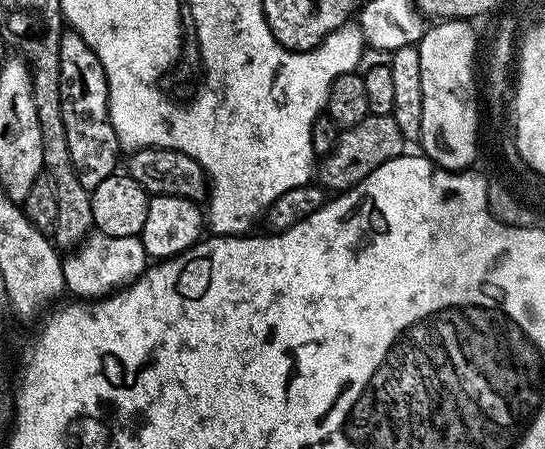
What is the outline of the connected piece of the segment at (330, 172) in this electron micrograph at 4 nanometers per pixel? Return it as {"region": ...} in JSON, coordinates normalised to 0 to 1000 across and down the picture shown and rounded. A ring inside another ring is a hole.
{"region":[[[679,256],[666,263],[651,281],[631,287],[618,305],[618,323],[598,347],[587,350],[578,374],[578,401],[606,430],[631,428],[633,421],[666,405],[681,379],[703,370],[703,361],[717,361],[717,352],[745,345],[747,314],[739,290],[732,290],[732,272],[717,258]]]}

